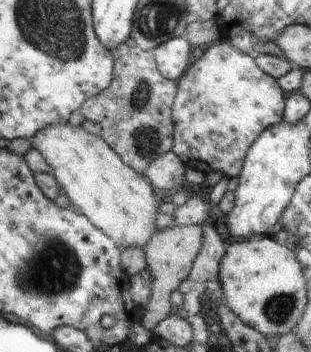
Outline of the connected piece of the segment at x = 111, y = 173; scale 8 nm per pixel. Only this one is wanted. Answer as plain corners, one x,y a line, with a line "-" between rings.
52,125
36,134
30,141
32,148
38,150
52,167
51,173
55,175
62,192
71,200
73,206
76,206
83,215
87,215
101,231
104,231
104,234
118,243
121,249
131,244
138,244
136,250
142,250
143,246
154,237
158,231
156,216
159,210
158,202
154,198
154,187
142,176
138,176
138,173
132,170
132,167
128,166
111,146
108,146
100,133
89,133
82,125

